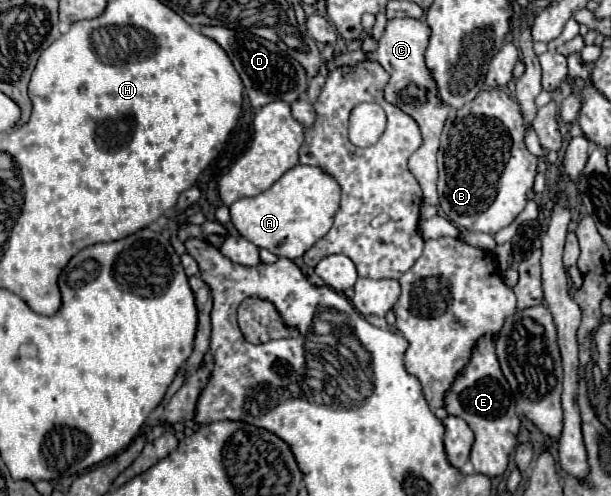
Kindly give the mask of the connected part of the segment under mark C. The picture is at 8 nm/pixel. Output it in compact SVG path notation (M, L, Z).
M403 17L403 19L389 19L387 21L387 27L385 27L385 33L383 37L379 39L379 47L377 51L373 51L371 55L365 55L363 51L353 51L353 53L341 53L337 55L331 63L323 65L319 75L313 77L309 81L309 87L307 87L307 97L311 103L315 103L325 79L327 79L327 73L333 69L333 65L341 67L341 65L355 65L359 61L377 61L385 67L385 71L391 75L387 87L385 87L385 99L393 105L397 105L399 109L403 109L405 113L409 113L421 127L421 133L423 133L423 145L411 155L409 159L409 171L415 175L415 179L419 181L421 185L421 191L423 191L423 203L425 205L437 205L437 161L435 161L435 155L437 155L437 149L439 149L439 137L441 137L441 129L443 129L443 123L451 111L451 107L443 105L441 99L437 97L437 87L431 79L431 73L425 65L425 49L427 49L427 43L429 43L429 25L425 21L419 21L419 19L409 19L409 17Z

